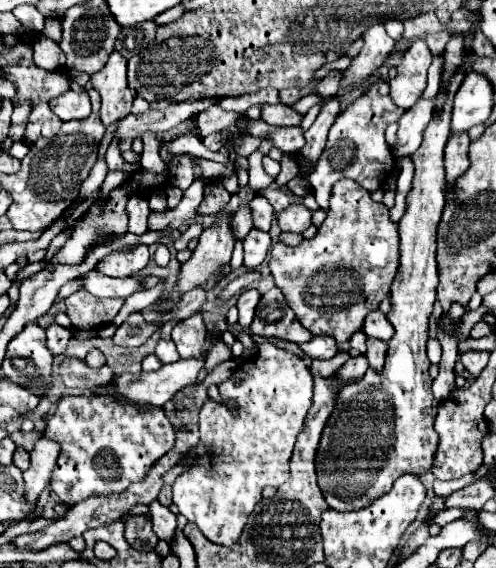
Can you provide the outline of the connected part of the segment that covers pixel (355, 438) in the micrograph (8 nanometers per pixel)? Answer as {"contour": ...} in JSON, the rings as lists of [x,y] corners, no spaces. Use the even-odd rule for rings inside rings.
{"contour":[[[468,61],[452,77],[448,85],[448,103],[440,119],[424,131],[424,141],[414,151],[414,181],[412,191],[408,193],[408,207],[400,219],[400,269],[392,283],[392,309],[386,315],[394,327],[394,337],[388,341],[388,355],[384,371],[376,373],[366,371],[366,377],[360,383],[344,387],[338,395],[336,411],[330,415],[328,425],[324,427],[322,441],[316,455],[318,485],[326,503],[336,511],[358,511],[370,505],[374,499],[390,491],[392,483],[402,473],[422,475],[434,459],[438,447],[438,435],[434,431],[436,407],[430,391],[432,377],[428,375],[428,317],[436,301],[438,287],[438,263],[436,263],[436,229],[446,205],[444,191],[444,145],[450,135],[450,113],[452,99],[460,87]]]}

